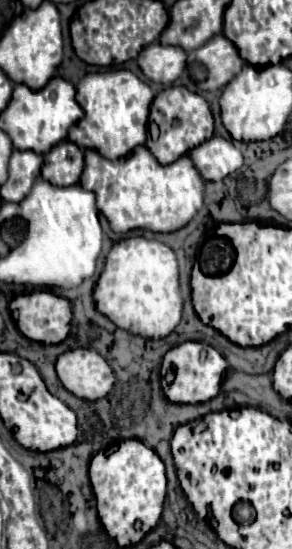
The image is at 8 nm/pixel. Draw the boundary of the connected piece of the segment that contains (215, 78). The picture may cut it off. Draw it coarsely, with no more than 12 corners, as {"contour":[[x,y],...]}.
{"contour":[[224,34],[212,36],[194,58],[206,68],[198,88],[226,86],[244,66]]}

